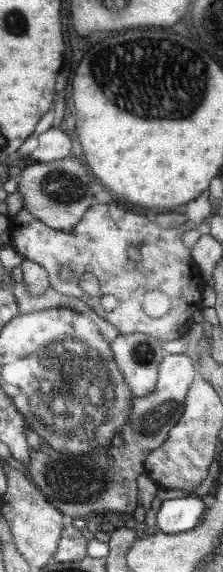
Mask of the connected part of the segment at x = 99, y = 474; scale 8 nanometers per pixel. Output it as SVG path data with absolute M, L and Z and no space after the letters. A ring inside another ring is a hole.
M167 354L159 364L158 383L156 383L154 391L148 393L145 397L134 397L132 399L130 417L128 417L126 425L120 427L115 439L115 443L119 443L119 447L109 447L107 455L97 451L97 453L89 453L89 455L83 457L83 455L57 453L43 441L37 450L30 449L29 463L22 468L27 475L27 479L37 487L37 490L45 497L49 505L55 506L55 509L58 509L62 515L65 514L71 518L83 518L90 511L133 513L135 505L139 505L139 474L144 471L146 457L154 449L165 443L170 429L178 423L178 419L185 412L186 393L196 376L195 364L187 355Z

